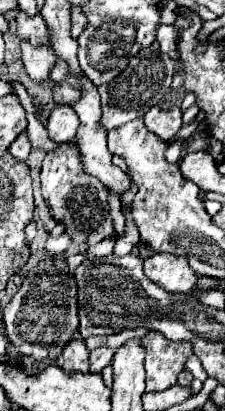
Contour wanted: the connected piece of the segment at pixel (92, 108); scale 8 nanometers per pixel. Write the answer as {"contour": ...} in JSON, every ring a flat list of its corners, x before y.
{"contour":[[82,77,82,83,80,83,80,101,72,103,72,109,76,111,76,115,80,119,80,127,78,127,78,133,76,133,74,141,78,143,78,151,80,151,80,157,82,157,84,171,88,175,98,177,116,195,122,195,124,191,130,189,130,177,124,171,120,171,118,167,112,165,112,153,106,147,106,129,100,125,100,113,102,113,100,93,96,91,96,87,86,77]]}

